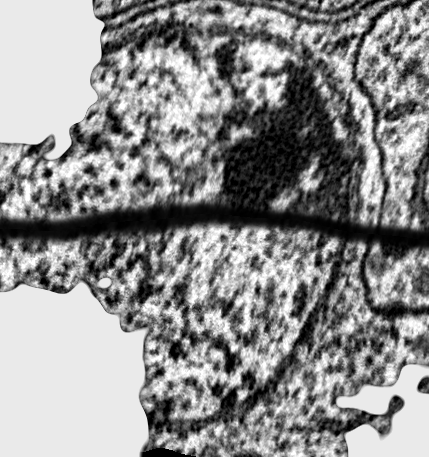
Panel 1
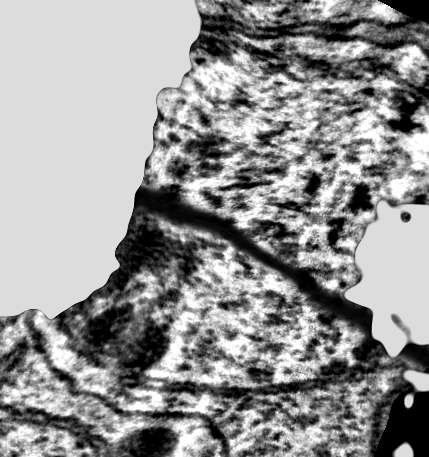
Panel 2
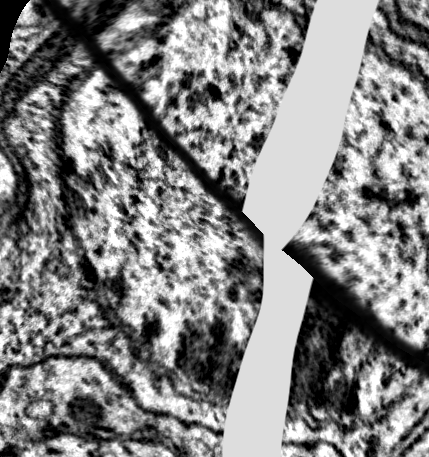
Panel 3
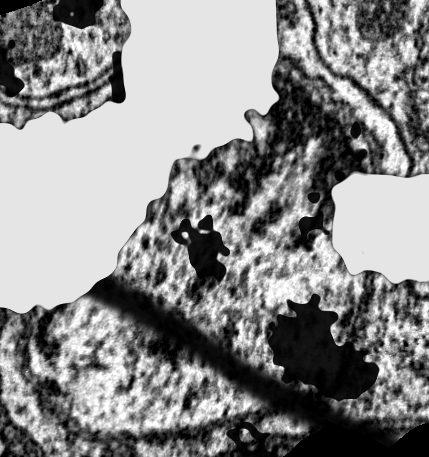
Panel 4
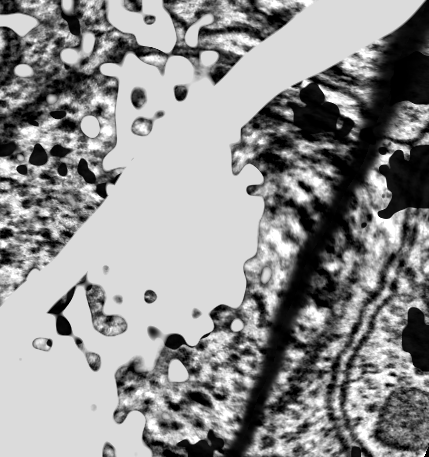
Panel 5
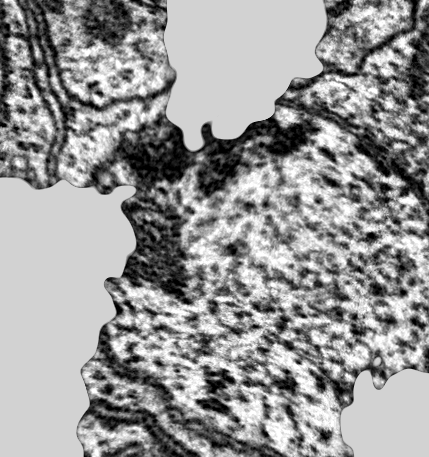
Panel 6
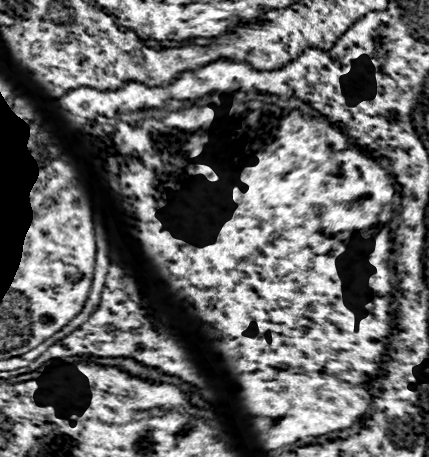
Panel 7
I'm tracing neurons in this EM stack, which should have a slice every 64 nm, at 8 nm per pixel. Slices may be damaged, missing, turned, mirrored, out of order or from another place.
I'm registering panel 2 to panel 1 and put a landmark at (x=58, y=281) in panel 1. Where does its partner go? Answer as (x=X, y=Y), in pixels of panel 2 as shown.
(x=351, y=198)

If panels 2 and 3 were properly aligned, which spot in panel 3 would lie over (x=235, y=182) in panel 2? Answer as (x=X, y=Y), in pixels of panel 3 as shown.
(x=331, y=196)

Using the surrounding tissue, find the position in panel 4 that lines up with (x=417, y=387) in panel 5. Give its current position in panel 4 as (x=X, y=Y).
(x=61, y=28)

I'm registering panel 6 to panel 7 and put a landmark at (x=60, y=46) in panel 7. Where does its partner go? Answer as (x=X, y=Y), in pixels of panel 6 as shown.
(x=109, y=52)

